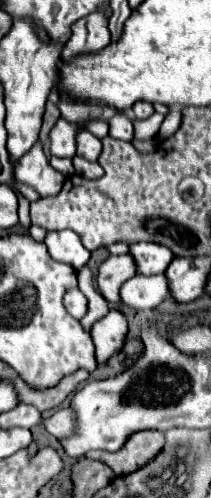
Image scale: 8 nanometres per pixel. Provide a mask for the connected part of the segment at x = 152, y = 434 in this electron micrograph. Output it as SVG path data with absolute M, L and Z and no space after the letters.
M144 430L132 434L118 452L92 450L86 454L86 458L100 460L106 466L110 466L116 476L124 476L142 468L148 460L152 460L162 450L162 446L164 446L164 438L160 432Z

